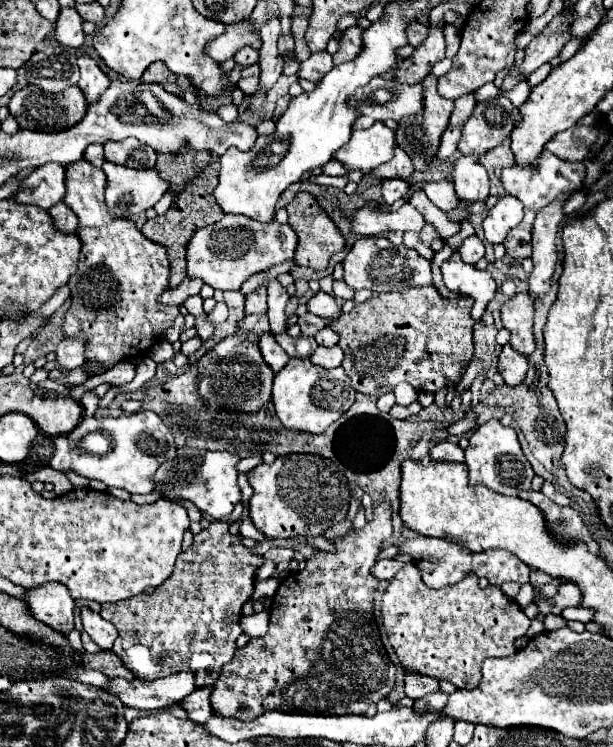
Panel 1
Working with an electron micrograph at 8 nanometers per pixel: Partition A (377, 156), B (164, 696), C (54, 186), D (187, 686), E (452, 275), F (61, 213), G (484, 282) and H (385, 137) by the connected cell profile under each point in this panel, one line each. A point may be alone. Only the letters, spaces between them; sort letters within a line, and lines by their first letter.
A H
B D
C
E G
F

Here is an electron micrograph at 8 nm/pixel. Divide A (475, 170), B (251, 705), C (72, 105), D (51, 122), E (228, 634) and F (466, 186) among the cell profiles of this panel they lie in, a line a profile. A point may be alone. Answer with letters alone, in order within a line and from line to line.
A F
B
C D
E

